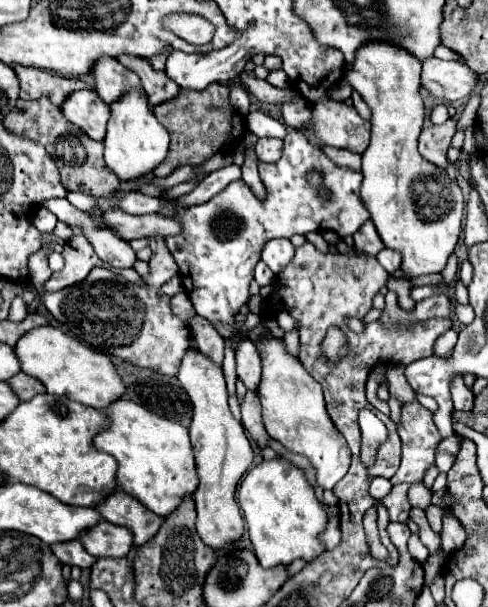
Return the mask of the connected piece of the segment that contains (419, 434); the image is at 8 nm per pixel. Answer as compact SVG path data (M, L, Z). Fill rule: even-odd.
M412 400L408 404L402 404L402 414L400 414L400 422L398 422L398 436L402 440L402 464L398 468L398 472L390 478L392 484L400 484L400 482L408 482L408 484L416 484L424 480L424 474L430 466L434 466L434 456L436 456L436 448L442 440L434 420L432 420L432 412L428 408L424 408L420 402Z

